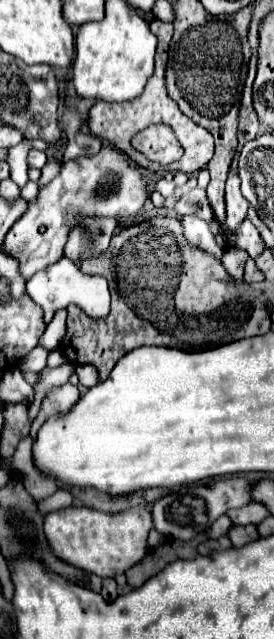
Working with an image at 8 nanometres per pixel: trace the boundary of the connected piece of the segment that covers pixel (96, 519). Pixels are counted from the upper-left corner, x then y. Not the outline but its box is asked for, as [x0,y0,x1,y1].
[43,506,153,576]

